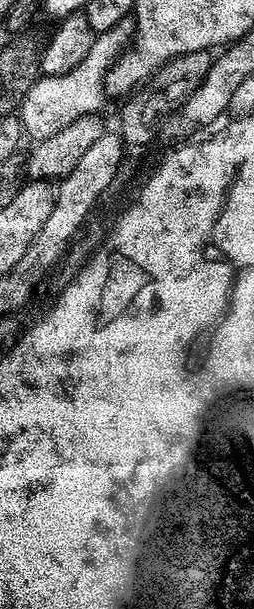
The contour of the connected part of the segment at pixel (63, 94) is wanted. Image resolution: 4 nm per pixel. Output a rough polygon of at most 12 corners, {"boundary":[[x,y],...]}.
{"boundary":[[132,20],[96,34],[77,69],[36,78],[17,108],[26,138],[52,137],[103,103]]}

